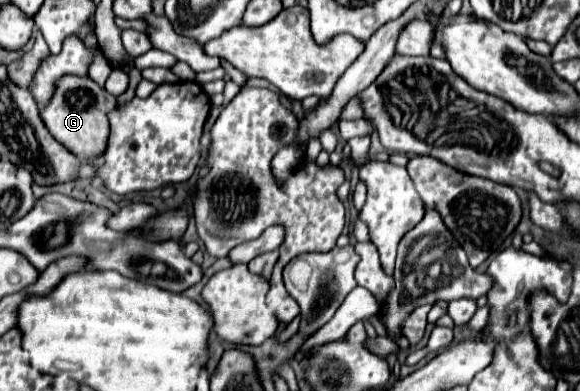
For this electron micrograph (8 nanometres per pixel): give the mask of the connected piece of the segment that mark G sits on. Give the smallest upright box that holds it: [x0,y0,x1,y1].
[41,77,117,163]

